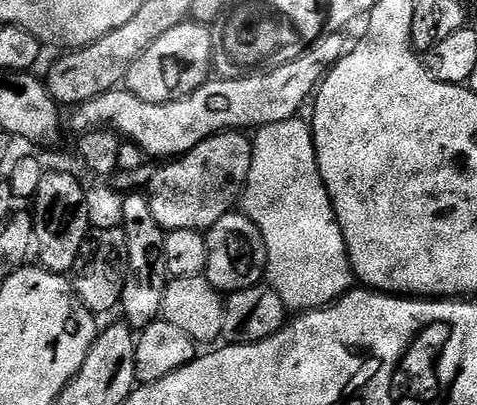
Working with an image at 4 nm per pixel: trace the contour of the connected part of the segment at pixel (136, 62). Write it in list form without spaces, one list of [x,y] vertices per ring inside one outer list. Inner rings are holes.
[[[180,20],[166,26],[123,70],[124,89],[146,98],[148,102],[162,102],[182,89],[181,81],[188,70],[205,66],[213,58],[210,27],[196,20]]]

